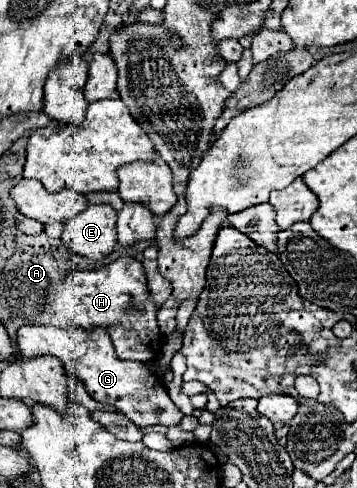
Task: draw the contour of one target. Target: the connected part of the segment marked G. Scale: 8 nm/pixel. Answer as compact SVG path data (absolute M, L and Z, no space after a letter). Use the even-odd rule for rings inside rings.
M22 326L18 330L18 352L26 358L38 358L38 356L54 356L58 358L64 368L78 376L88 394L102 404L110 404L116 410L120 410L128 420L132 420L138 428L162 424L162 426L178 426L184 414L176 408L176 404L170 400L166 386L160 378L156 378L154 372L142 362L132 360L120 360L114 352L112 340L98 328L96 332L86 332L82 328L76 330L64 330L56 326ZM158 384L158 388L156 388Z

